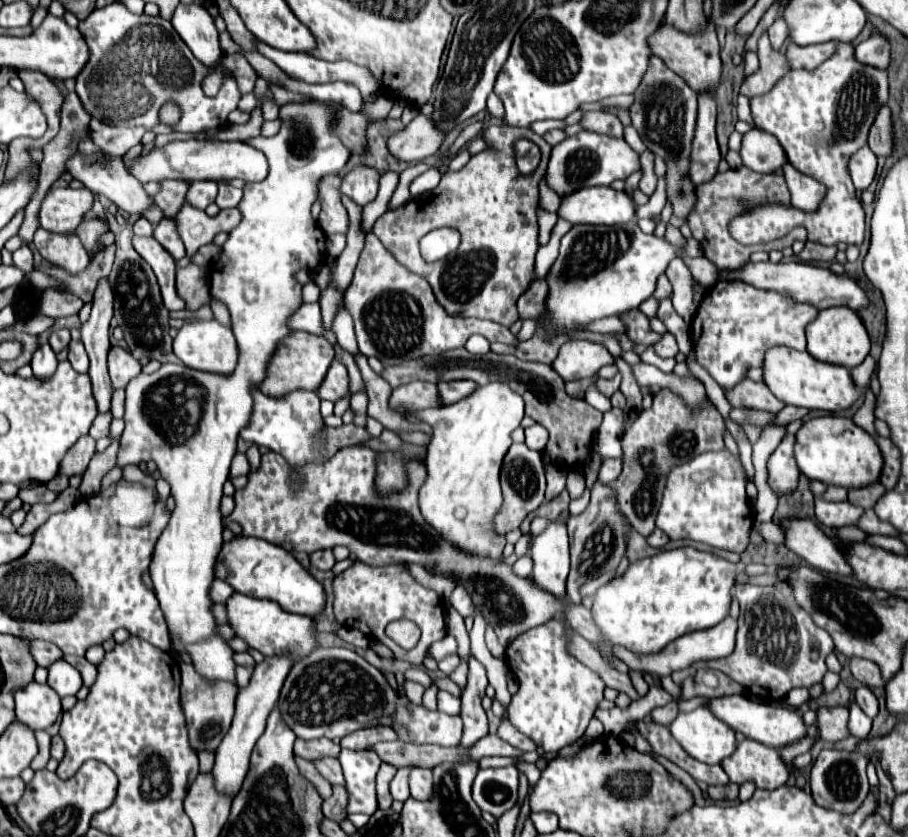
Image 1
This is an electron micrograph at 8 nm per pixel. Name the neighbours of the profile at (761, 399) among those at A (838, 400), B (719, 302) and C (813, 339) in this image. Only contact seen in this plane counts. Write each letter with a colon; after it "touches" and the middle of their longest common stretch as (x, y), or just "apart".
A: touches (771, 393)
B: touches (734, 384)
C: apart

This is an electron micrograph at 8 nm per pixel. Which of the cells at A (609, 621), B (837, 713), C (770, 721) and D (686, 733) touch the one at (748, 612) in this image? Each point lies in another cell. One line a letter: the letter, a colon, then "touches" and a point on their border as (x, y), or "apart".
A: touches (732, 591)
B: apart
C: touches (756, 698)
D: apart

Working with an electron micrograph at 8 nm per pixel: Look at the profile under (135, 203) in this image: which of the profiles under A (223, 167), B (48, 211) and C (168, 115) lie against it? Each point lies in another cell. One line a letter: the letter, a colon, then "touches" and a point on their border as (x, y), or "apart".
A: touches (132, 175)
B: touches (90, 189)
C: apart

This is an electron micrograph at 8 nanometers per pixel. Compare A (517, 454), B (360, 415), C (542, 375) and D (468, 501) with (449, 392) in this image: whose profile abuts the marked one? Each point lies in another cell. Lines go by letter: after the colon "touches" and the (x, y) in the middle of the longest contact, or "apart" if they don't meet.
A: apart
B: apart
C: touches (459, 379)
D: touches (461, 399)

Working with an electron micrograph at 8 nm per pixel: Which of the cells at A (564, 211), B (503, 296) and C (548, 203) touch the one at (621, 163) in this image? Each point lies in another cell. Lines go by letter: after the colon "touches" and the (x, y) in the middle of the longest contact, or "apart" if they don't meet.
A: touches (585, 187)
B: touches (548, 162)
C: touches (551, 187)

